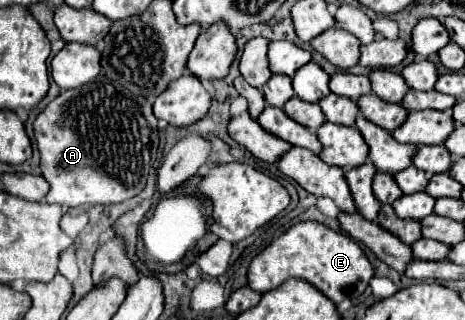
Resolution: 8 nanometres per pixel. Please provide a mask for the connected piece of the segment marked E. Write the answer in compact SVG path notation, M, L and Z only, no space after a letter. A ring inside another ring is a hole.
M308 220L286 230L252 260L248 268L248 286L264 294L278 288L288 278L304 278L336 302L338 298L358 298L368 288L372 276L374 268L354 238Z

